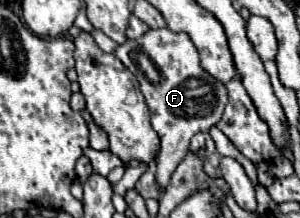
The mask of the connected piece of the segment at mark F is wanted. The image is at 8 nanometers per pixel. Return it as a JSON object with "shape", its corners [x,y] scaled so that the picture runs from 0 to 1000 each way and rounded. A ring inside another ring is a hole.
{"shape":[[[563,128],[497,138],[463,183],[423,183],[403,202],[383,239],[383,257],[450,339],[463,367],[470,422],[490,459],[490,486],[503,505],[503,578],[517,587],[530,624],[530,697],[523,697],[523,862],[530,881],[550,881],[563,853],[570,798],[603,752],[603,734],[630,697],[630,642],[657,606],[690,606],[703,578],[717,578],[743,505],[757,486],[757,413],[737,385],[737,431],[717,431],[723,367],[690,339],[663,294],[663,248],[623,156],[570,147]],[[470,266],[490,266],[510,312],[530,330],[530,367],[503,376],[483,321],[470,312]]]}

